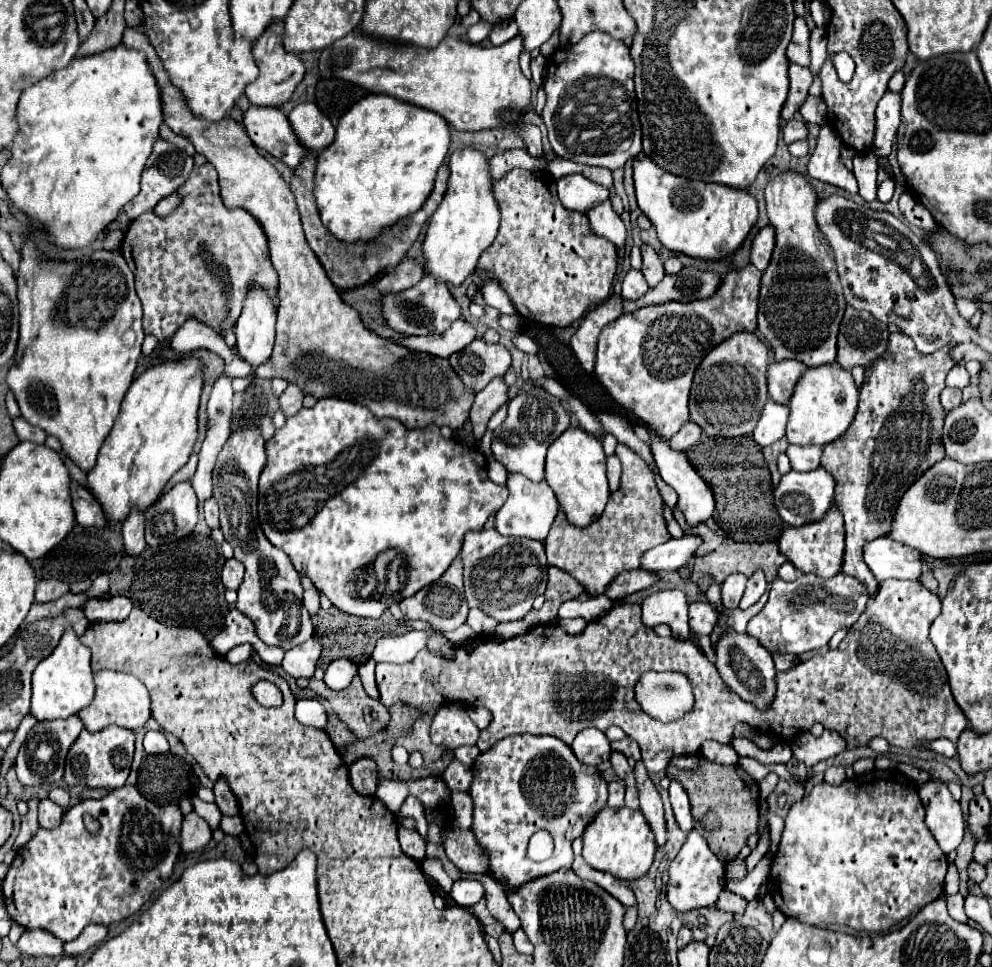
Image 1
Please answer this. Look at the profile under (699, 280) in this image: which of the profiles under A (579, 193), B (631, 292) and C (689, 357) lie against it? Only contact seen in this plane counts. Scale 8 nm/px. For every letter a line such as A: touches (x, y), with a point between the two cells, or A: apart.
A: apart
B: touches (638, 298)
C: touches (685, 302)

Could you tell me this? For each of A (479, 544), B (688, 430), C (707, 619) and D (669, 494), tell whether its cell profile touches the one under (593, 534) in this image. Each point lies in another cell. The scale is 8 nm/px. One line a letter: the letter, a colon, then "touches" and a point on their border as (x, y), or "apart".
A: touches (545, 553)
B: apart
C: apart
D: touches (657, 486)

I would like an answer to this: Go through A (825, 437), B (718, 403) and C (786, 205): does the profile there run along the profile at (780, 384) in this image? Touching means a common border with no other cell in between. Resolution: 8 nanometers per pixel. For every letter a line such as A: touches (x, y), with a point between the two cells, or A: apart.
A: touches (795, 385)
B: touches (766, 380)
C: touches (791, 359)

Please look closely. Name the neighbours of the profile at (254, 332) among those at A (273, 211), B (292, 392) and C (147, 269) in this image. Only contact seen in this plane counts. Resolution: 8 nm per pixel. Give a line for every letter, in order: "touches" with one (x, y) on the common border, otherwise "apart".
A: touches (274, 340)
B: apart
C: touches (246, 298)

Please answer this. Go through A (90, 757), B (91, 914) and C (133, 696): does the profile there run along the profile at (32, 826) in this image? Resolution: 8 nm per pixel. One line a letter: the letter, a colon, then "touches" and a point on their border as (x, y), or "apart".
A: apart
B: touches (28, 840)
C: apart

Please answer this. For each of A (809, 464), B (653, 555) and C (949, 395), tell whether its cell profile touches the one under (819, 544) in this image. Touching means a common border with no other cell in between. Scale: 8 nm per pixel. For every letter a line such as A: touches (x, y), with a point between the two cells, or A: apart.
A: apart
B: apart
C: apart

